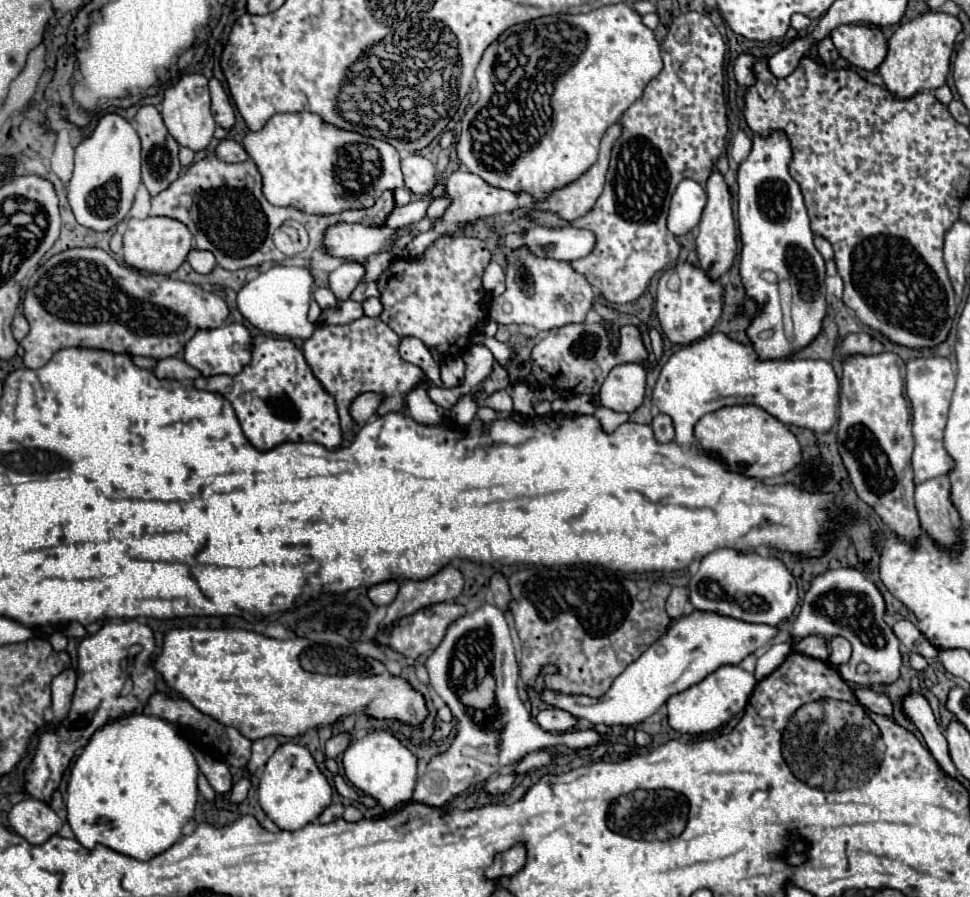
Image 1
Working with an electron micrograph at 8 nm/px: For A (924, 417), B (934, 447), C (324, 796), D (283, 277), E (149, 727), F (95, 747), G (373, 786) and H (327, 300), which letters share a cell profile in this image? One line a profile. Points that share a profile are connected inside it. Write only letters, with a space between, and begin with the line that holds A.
A B
C
D
E F
G
H

